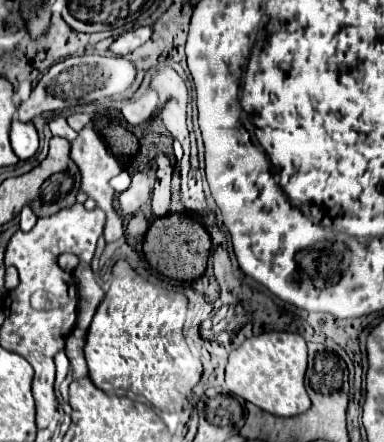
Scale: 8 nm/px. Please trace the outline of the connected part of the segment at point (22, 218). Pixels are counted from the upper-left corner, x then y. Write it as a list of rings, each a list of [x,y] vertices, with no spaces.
[[[23,206],[21,214],[19,214],[19,228],[23,232],[29,232],[35,226],[35,222],[37,222],[37,216],[33,214],[33,210],[29,206]]]

